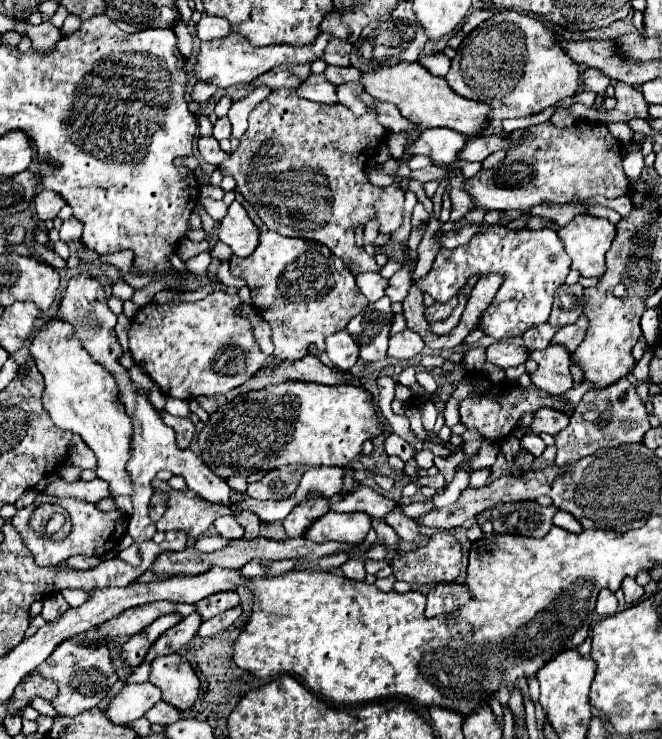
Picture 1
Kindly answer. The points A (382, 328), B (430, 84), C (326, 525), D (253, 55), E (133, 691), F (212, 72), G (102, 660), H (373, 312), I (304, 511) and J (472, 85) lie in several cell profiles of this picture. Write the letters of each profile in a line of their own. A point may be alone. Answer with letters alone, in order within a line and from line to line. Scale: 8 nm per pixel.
A H
B
C
D F
E
G
I
J

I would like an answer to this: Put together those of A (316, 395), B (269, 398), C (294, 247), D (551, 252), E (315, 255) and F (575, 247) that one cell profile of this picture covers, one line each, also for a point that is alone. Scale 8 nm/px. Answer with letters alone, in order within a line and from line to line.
A B
C E
D
F

